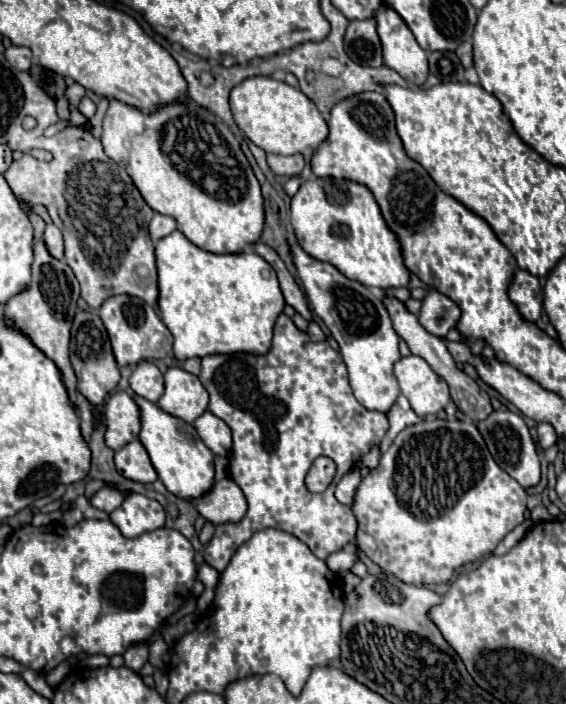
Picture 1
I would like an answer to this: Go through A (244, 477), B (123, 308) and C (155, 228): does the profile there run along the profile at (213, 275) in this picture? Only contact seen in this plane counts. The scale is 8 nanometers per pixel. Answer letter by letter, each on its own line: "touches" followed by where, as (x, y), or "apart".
A: touches (249, 352)
B: touches (167, 328)
C: touches (166, 234)

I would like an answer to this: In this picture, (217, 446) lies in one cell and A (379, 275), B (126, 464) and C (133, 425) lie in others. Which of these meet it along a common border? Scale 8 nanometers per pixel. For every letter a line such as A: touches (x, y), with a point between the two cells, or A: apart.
A: apart
B: apart
C: apart

